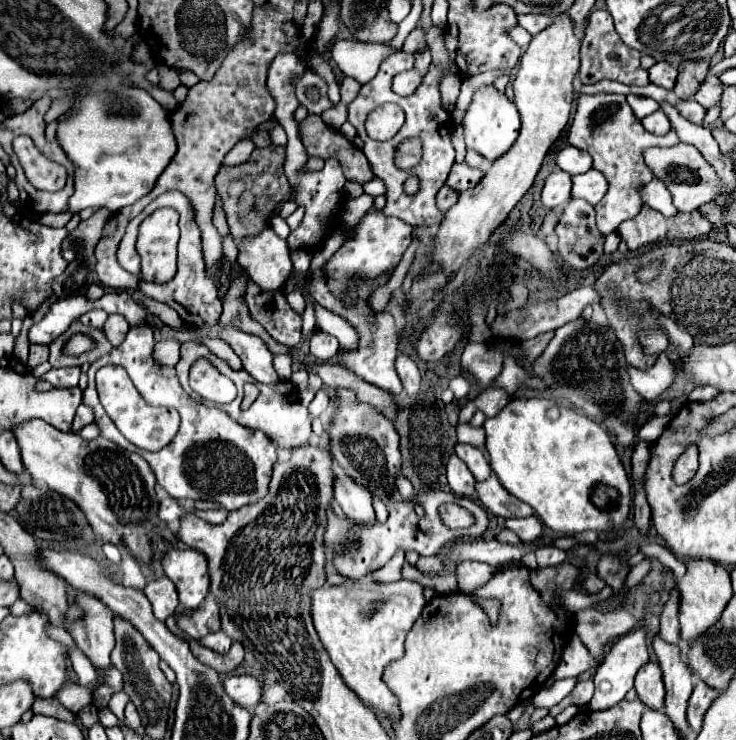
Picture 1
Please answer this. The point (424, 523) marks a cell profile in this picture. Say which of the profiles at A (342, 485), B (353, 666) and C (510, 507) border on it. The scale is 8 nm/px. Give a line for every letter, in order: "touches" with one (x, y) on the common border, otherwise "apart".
A: touches (357, 521)
B: touches (358, 579)
C: touches (482, 506)

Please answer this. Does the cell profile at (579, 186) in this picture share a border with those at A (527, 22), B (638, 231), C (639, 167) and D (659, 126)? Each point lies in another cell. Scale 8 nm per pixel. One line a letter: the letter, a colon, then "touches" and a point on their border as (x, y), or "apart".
A: apart
B: apart
C: touches (605, 180)
D: apart

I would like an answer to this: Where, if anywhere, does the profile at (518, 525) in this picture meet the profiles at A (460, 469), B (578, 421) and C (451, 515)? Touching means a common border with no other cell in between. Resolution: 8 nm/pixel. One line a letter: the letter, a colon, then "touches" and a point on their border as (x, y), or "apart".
A: apart
B: touches (539, 518)
C: apart

